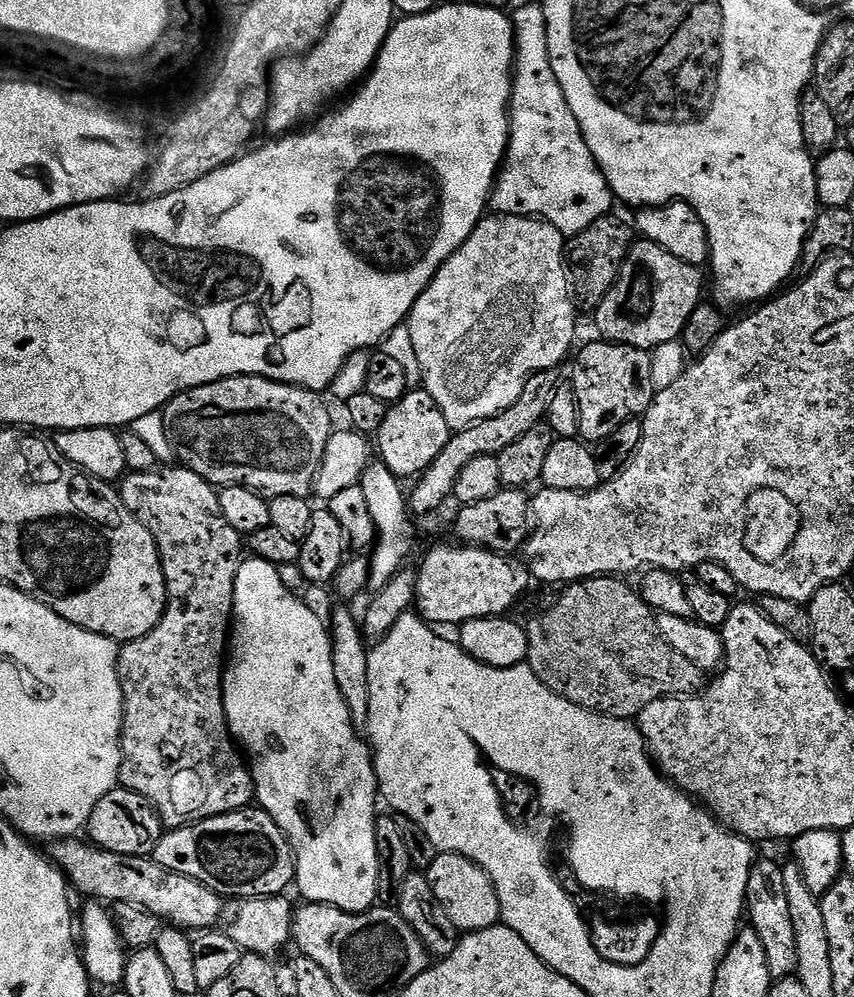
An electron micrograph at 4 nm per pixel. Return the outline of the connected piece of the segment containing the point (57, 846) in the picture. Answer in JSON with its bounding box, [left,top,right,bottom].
[50,838,225,930]

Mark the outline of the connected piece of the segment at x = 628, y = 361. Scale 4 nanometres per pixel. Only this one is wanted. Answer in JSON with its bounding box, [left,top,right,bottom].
[570,342,654,442]

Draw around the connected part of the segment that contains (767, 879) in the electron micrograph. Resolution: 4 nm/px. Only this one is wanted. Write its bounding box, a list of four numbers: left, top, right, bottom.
[746,860,798,981]

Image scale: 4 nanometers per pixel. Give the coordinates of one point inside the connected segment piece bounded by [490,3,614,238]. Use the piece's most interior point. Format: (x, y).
(548, 173)

